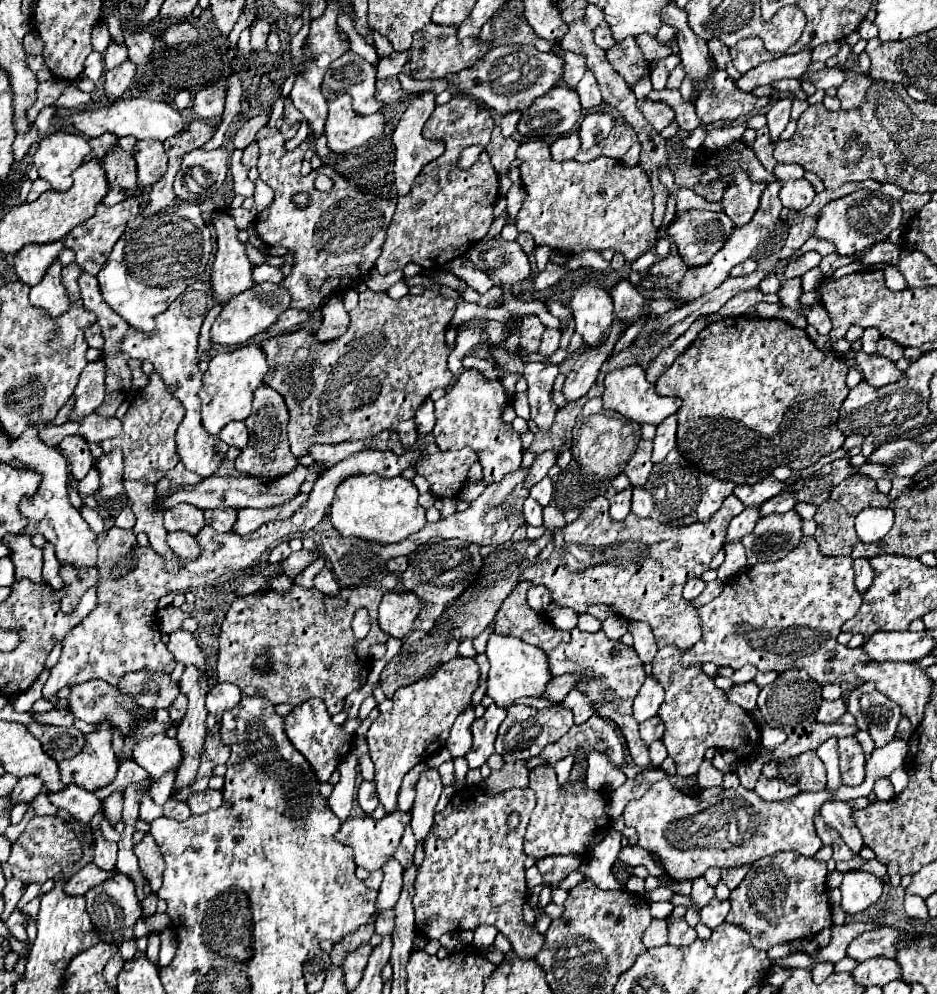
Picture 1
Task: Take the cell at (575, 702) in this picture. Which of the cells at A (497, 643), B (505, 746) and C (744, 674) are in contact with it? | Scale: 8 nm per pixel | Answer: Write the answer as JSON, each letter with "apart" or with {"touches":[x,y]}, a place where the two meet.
{"A":"apart","B":{"touches":[568,710]},"C":"apart"}

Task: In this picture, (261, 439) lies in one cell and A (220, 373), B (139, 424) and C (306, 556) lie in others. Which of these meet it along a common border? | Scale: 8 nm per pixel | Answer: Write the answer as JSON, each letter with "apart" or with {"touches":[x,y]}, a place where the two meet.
{"A":{"touches":[253,401]},"B":"apart","C":"apart"}

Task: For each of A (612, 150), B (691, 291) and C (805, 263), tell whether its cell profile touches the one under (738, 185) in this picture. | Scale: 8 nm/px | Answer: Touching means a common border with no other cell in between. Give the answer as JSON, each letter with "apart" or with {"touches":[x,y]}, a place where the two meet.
{"A":"apart","B":{"touches":[756,209]},"C":"apart"}

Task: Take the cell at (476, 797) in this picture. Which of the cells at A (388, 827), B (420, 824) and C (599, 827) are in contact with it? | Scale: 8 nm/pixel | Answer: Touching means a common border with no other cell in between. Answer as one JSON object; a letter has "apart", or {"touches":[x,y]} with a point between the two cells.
{"A":"apart","B":{"touches":[430,827]},"C":{"touches":[529,819]}}

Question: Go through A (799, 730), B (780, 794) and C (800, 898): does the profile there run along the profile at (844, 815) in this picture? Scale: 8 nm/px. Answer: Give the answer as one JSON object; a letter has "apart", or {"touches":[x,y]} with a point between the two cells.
{"A":"apart","B":"apart","C":"apart"}

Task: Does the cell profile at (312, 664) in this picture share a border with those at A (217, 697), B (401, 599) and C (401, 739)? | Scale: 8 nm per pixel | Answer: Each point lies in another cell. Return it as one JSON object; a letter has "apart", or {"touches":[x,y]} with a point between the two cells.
{"A":{"touches":[230,683]},"B":{"touches":[377,616]},"C":"apart"}

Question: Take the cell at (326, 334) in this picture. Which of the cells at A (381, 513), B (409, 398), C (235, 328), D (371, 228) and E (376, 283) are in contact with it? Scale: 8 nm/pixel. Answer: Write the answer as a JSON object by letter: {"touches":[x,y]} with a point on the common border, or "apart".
{"A":"apart","B":{"touches":[335,338]},"C":"apart","D":{"touches":[322,309]},"E":"apart"}

